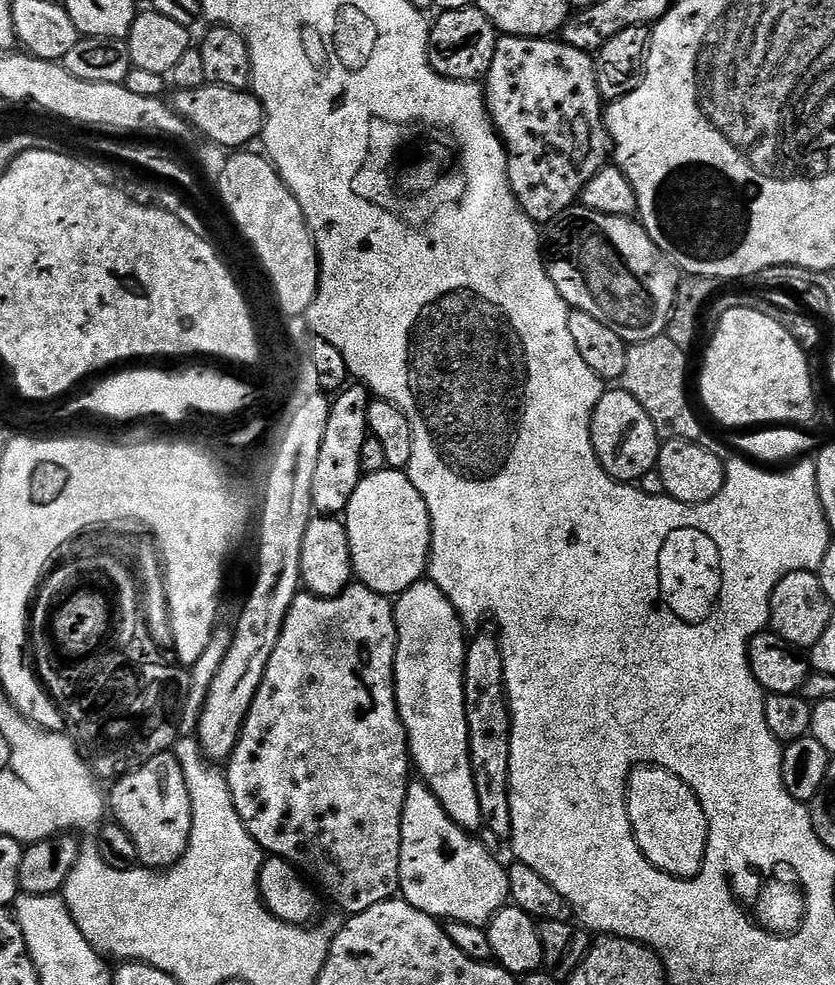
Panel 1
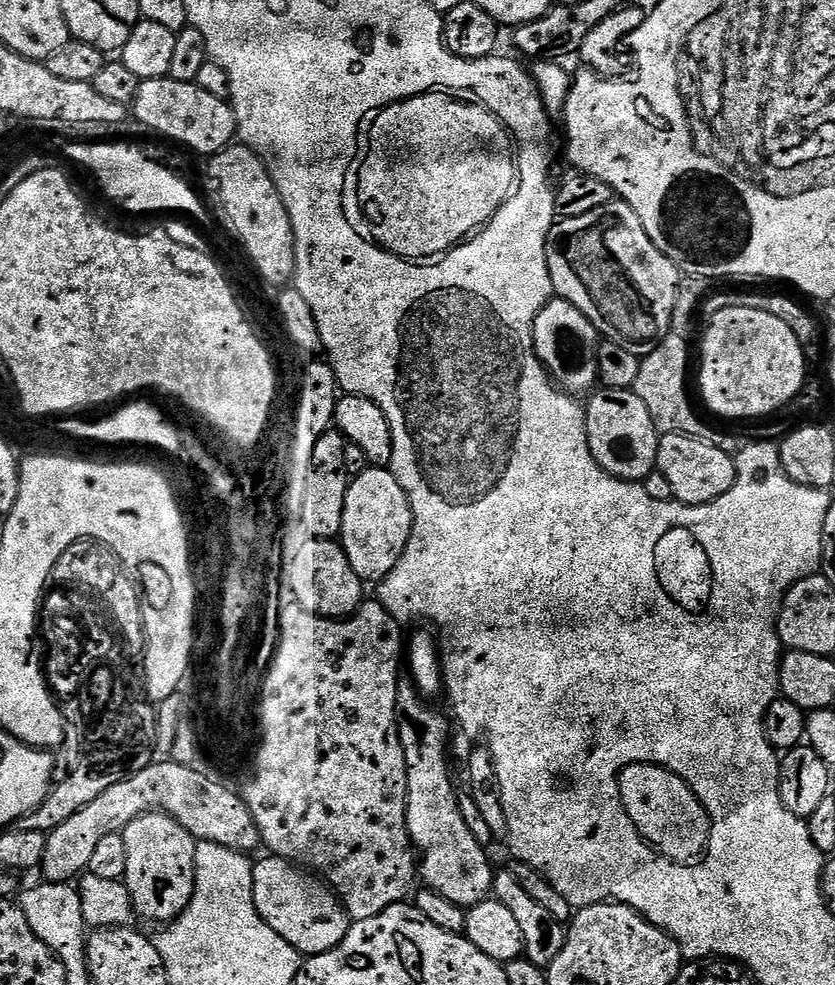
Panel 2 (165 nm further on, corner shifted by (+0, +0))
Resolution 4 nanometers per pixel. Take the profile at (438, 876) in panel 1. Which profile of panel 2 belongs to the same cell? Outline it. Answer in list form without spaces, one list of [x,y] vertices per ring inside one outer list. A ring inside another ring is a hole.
[[[401,679],[396,696],[396,715],[408,767],[408,833],[420,855],[418,872],[425,880],[424,884],[467,910],[489,899],[494,867],[456,801],[456,788],[448,769],[448,720],[420,696],[423,696],[421,689],[411,679]]]

